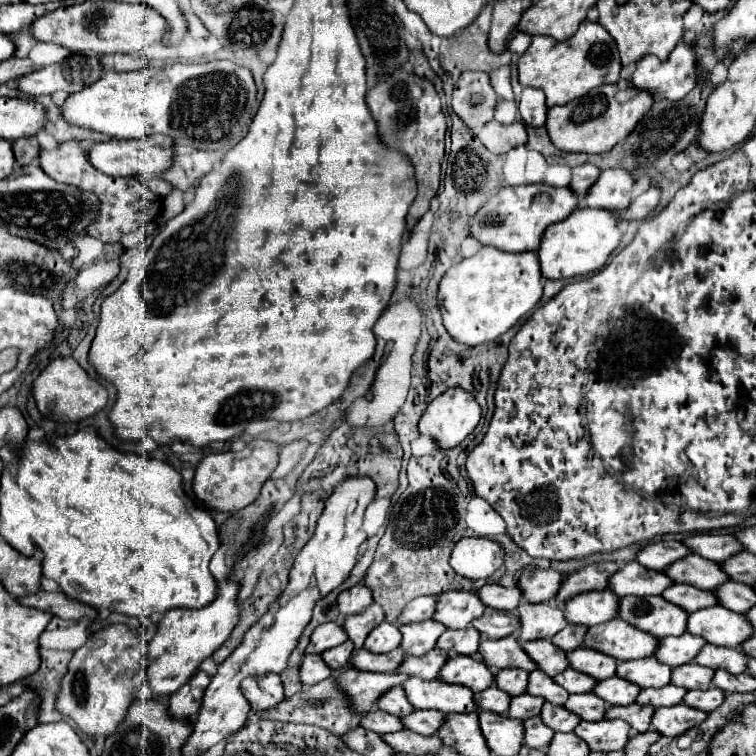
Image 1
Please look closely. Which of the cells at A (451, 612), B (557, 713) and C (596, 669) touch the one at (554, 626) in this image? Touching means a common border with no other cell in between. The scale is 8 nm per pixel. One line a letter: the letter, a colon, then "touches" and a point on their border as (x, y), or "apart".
A: apart
B: apart
C: apart

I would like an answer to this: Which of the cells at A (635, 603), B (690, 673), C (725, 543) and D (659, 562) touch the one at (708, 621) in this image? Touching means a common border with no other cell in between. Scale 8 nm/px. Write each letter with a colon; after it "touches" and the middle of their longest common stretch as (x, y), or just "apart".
A: touches (687, 622)
B: apart
C: apart
D: apart

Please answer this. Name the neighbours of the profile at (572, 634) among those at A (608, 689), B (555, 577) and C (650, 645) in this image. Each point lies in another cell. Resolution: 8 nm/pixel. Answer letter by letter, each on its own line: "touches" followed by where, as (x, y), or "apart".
A: apart
B: apart
C: touches (585, 637)

